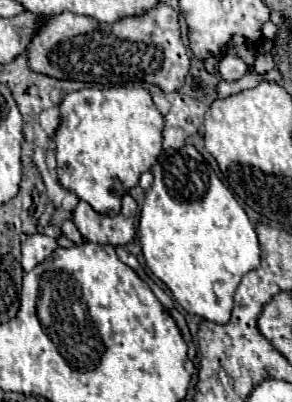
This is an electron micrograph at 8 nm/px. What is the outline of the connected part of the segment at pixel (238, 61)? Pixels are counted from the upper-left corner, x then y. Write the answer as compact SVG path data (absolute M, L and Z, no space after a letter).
M226 54L226 56L222 56L222 60L218 64L218 70L220 70L222 78L230 82L230 80L238 80L242 74L246 74L248 66L246 66L246 62L242 58Z

